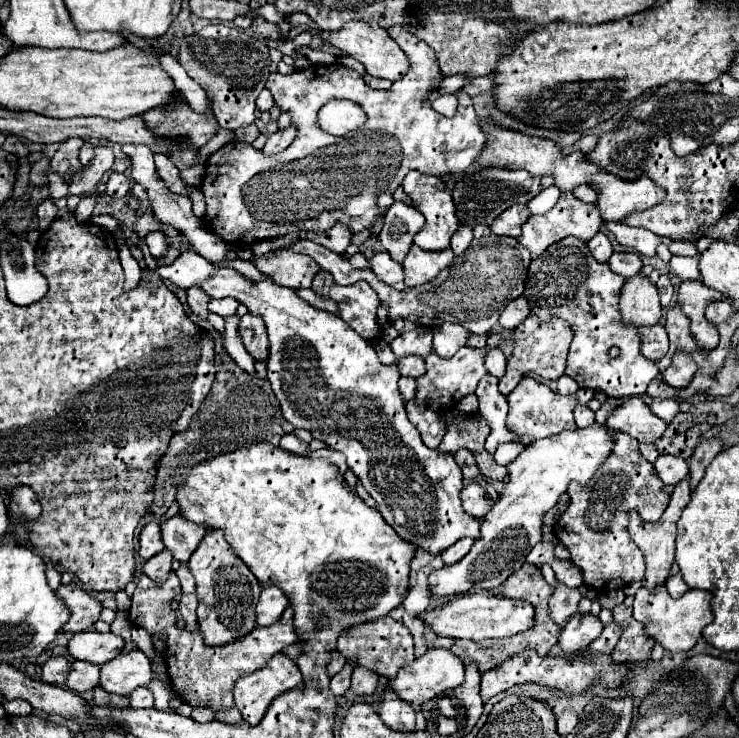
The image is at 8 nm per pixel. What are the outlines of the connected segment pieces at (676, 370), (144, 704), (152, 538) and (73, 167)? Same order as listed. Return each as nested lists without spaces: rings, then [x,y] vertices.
[[[679,352],[679,354],[673,358],[673,364],[669,366],[669,372],[661,374],[659,378],[663,378],[663,380],[665,380],[669,386],[673,386],[673,388],[681,388],[681,386],[685,386],[685,384],[691,382],[695,370],[697,370],[695,362],[693,362],[687,354],[681,354],[681,352]]]
[[[137,688],[131,696],[131,706],[133,708],[153,708],[153,694],[149,688]]]
[[[149,522],[139,536],[139,556],[149,560],[151,556],[159,554],[163,550],[163,540],[161,540],[161,528],[157,522]]]
[[[69,138],[65,140],[59,150],[55,152],[55,156],[49,162],[49,168],[45,174],[49,174],[51,170],[57,172],[63,182],[69,182],[71,176],[79,174],[79,170],[83,170],[83,164],[79,162],[79,148],[81,148],[83,140],[81,138]]]

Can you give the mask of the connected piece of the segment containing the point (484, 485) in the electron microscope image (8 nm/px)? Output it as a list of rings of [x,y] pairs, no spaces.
[[[489,478],[469,482],[467,486],[463,486],[459,496],[465,512],[477,518],[483,518],[483,514],[487,514],[487,510],[491,510],[491,506],[499,500],[499,494],[495,492],[493,482]]]

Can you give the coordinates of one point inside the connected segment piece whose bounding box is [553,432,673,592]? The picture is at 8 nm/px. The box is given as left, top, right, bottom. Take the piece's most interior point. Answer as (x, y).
(593, 528)

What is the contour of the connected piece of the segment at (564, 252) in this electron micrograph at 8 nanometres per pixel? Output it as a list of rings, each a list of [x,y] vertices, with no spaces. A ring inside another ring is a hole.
[[[569,238],[569,246],[565,242],[549,246],[539,258],[531,260],[523,296],[541,322],[549,322],[555,316],[571,324],[575,336],[567,356],[565,374],[571,376],[579,388],[619,398],[643,394],[649,382],[659,376],[659,370],[655,362],[643,358],[637,330],[623,326],[619,320],[619,292],[625,280],[619,274],[613,274],[607,264],[595,262],[589,252],[587,244],[577,238]],[[611,346],[621,350],[617,358],[607,356]]]

